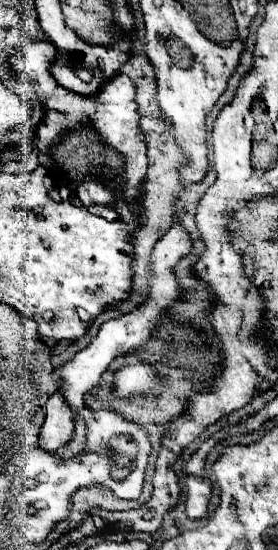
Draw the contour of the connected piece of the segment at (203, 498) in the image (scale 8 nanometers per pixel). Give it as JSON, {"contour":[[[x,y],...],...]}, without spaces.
{"contour":[[[187,476],[187,516],[191,520],[207,516],[211,498],[211,486],[203,486],[203,476]]]}

